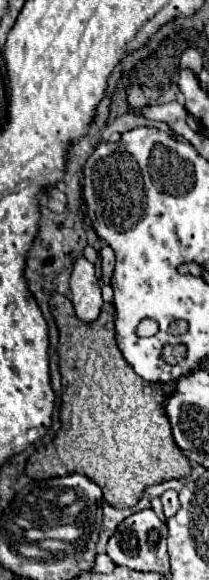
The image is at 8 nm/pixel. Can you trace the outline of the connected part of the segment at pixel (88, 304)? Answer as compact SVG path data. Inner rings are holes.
M80 258L74 264L74 272L70 278L70 292L76 316L82 322L94 322L102 308L102 294L96 270L86 258Z

